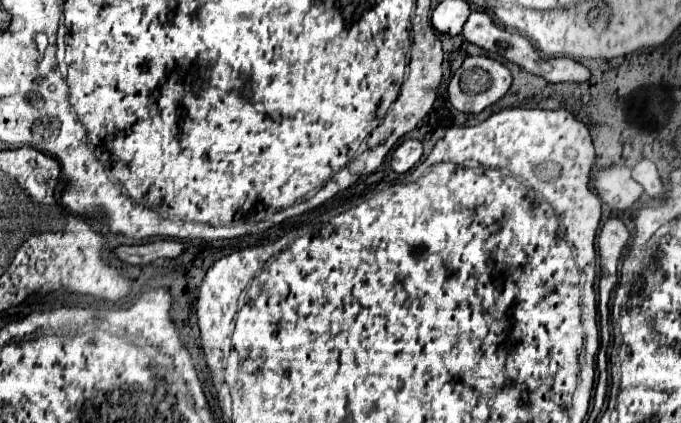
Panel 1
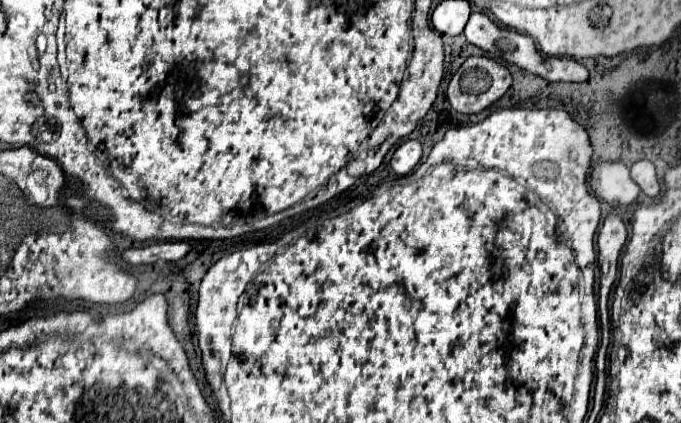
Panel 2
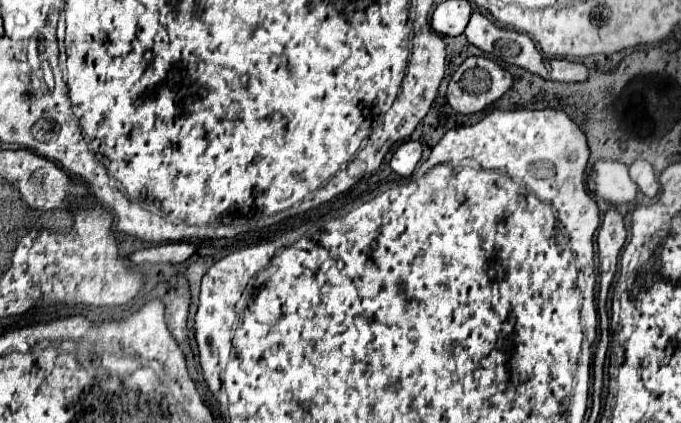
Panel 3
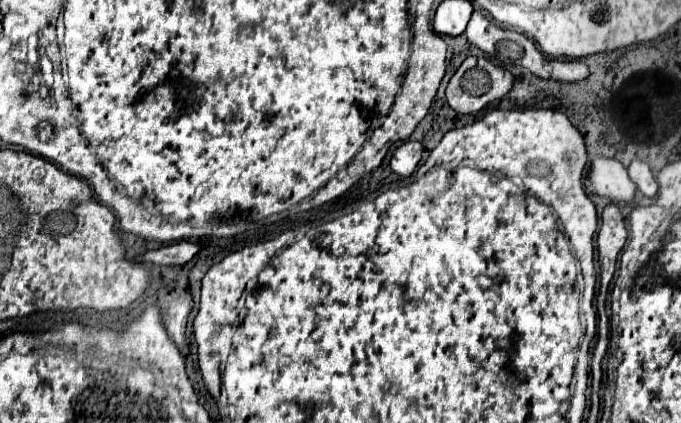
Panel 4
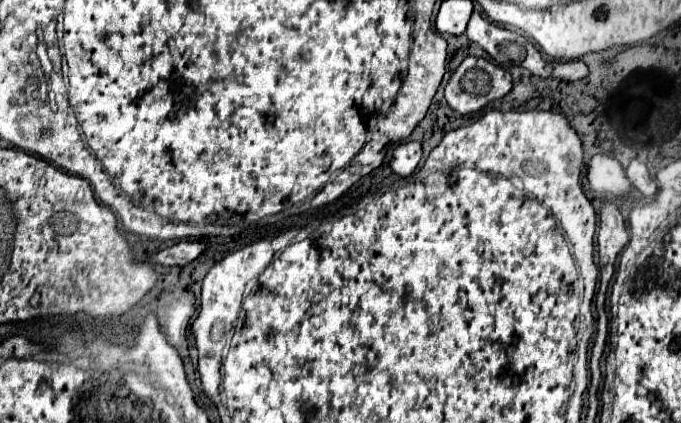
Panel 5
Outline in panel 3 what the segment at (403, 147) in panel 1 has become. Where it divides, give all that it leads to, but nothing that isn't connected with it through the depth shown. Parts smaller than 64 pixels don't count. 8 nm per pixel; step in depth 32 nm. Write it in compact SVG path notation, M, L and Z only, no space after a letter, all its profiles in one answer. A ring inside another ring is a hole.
M408 140L394 152L394 156L390 160L390 166L396 174L410 176L414 172L416 164L420 162L420 158L422 158L422 144L414 142L414 140Z

